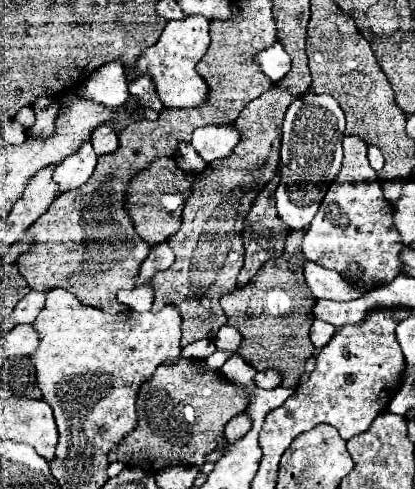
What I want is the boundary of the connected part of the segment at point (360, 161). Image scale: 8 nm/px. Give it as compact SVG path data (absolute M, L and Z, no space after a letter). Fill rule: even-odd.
M346 137L342 173L350 173L352 179L376 179L376 171L370 167L366 155L368 145L360 137Z

